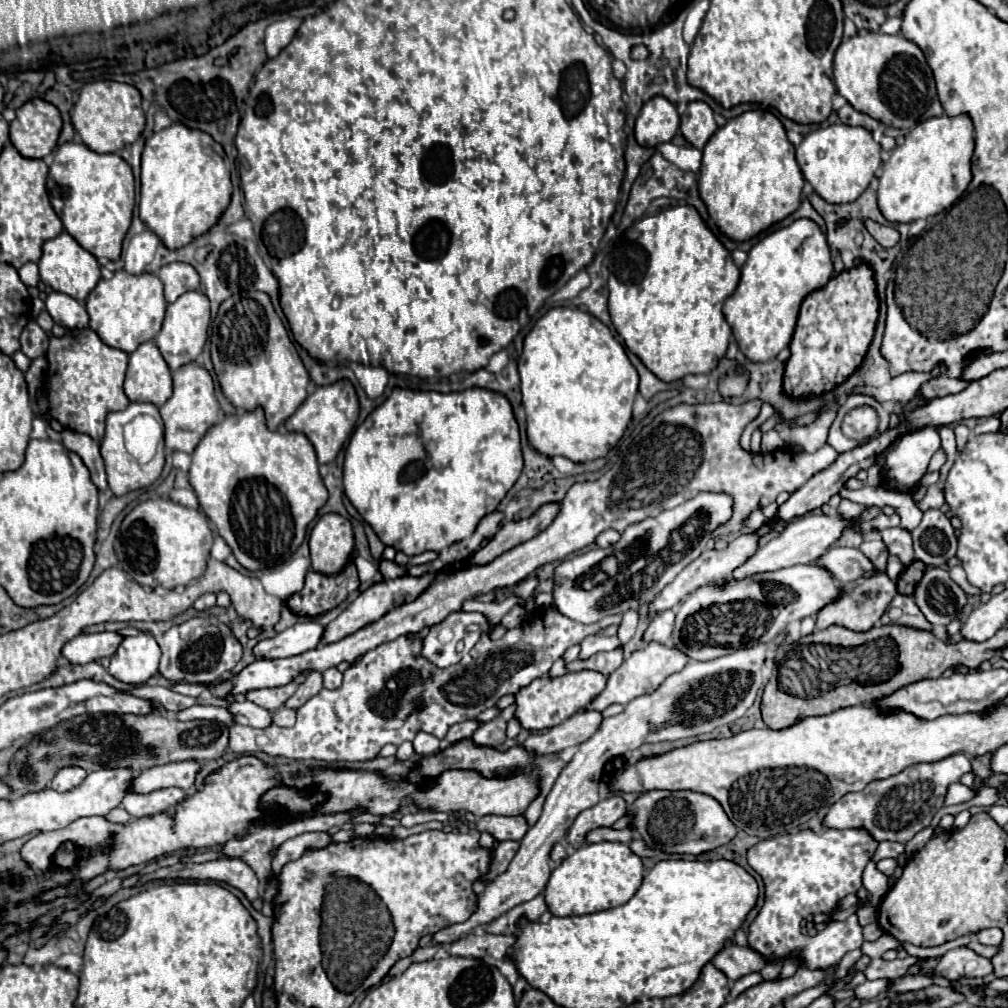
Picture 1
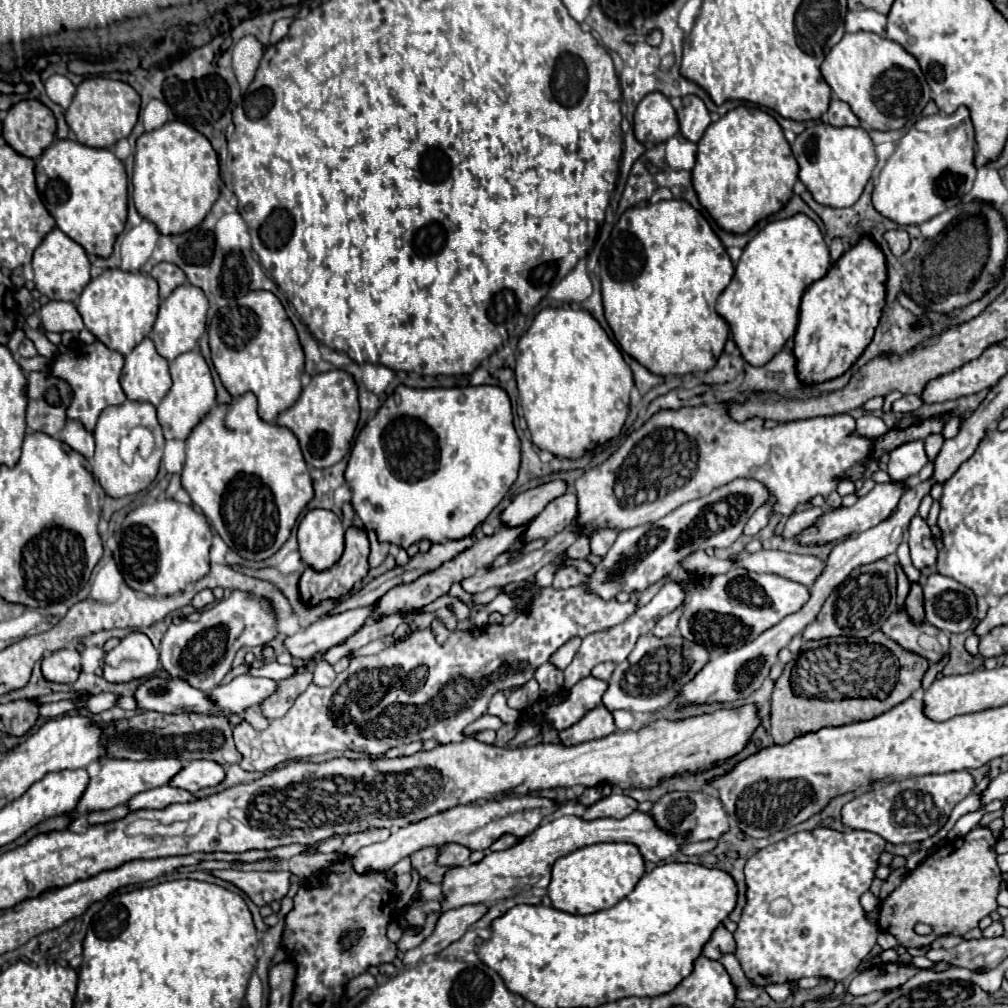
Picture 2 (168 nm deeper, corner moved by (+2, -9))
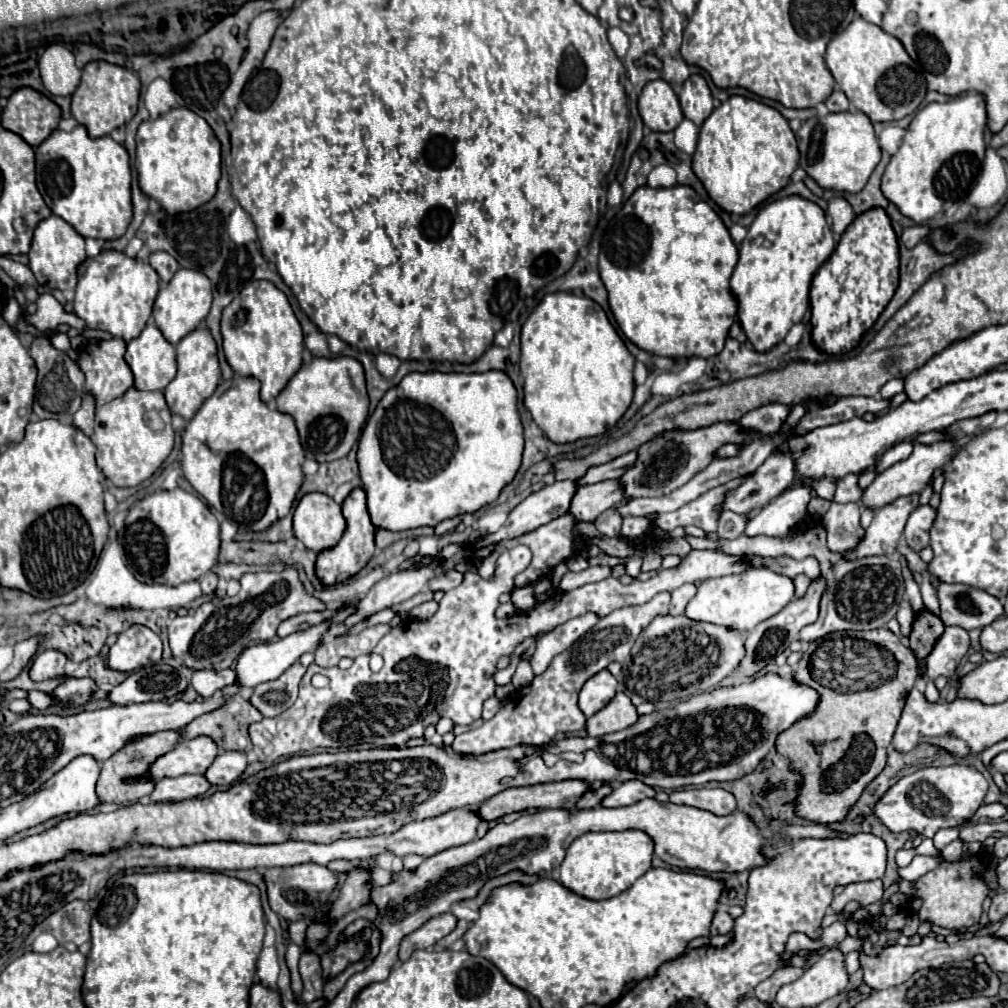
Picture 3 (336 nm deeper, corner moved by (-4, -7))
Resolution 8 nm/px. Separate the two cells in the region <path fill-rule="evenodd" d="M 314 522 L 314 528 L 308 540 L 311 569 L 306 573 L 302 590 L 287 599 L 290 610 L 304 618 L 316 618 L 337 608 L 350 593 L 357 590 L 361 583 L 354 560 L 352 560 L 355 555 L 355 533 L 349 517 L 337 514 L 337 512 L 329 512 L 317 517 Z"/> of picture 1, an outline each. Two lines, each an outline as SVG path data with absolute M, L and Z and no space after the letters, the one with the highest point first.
M329 512L317 517L308 546L311 569L326 575L338 574L355 555L355 533L349 517Z
M352 559L347 560L338 574L326 575L308 570L302 590L287 599L290 610L304 618L316 618L342 604L361 583Z

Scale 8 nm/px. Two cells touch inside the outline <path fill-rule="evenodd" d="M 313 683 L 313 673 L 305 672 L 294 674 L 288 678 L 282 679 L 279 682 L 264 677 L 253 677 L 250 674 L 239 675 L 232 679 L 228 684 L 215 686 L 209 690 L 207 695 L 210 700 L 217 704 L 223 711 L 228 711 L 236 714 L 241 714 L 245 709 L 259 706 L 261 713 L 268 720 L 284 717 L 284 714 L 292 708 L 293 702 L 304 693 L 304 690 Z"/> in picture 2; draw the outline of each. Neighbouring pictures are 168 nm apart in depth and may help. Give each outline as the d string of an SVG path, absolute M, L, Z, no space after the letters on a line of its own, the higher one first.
M305 672L294 674L279 681L277 691L261 702L261 713L268 720L284 717L292 708L293 702L304 693L304 690L313 683L313 673Z
M250 674L239 675L228 684L215 686L207 695L223 711L241 714L250 707L261 706L265 698L277 691L278 681Z

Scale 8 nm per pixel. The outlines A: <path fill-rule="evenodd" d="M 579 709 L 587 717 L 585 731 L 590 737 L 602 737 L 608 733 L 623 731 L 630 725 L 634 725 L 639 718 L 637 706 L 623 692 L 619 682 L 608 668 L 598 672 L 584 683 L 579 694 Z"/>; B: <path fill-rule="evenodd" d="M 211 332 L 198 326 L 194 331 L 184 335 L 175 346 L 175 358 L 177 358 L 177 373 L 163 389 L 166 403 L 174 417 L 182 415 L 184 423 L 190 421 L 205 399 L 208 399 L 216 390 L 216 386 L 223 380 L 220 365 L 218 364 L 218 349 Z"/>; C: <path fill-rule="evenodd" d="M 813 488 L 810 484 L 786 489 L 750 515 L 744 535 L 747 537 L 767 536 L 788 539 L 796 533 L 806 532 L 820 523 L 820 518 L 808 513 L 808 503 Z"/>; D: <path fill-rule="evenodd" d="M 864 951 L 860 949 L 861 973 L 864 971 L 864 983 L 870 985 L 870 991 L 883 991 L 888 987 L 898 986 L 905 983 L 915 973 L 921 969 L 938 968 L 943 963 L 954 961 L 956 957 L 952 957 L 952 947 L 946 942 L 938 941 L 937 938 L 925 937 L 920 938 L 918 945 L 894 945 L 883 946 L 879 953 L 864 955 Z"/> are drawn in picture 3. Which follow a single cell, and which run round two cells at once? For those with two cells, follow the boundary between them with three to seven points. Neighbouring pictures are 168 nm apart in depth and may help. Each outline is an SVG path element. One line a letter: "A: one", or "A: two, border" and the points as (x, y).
A: two, border (620, 688), (603, 707), (587, 718)
B: one
C: one
D: one

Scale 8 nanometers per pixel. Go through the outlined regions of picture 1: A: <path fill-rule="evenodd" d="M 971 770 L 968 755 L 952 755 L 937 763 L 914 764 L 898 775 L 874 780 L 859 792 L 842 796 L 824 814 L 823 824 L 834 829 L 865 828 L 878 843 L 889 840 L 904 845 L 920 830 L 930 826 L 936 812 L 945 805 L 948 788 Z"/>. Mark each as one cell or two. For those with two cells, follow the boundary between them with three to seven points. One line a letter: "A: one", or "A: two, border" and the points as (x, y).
A: one

